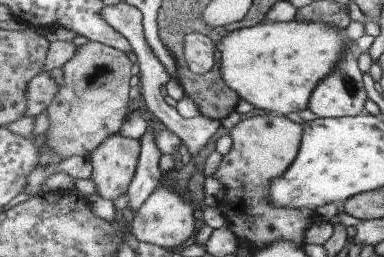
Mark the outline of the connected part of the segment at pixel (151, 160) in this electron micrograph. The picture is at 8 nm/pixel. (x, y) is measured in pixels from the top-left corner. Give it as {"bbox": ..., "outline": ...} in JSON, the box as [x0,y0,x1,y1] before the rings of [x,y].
{"bbox":[129,128,162,213],"outline":[[[148,128],[139,138],[141,140],[141,159],[137,168],[137,174],[129,188],[129,208],[137,213],[146,199],[156,190],[162,178],[160,170],[160,156],[162,150],[158,148],[158,131]]]}

